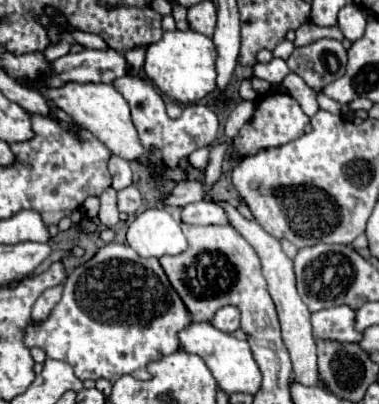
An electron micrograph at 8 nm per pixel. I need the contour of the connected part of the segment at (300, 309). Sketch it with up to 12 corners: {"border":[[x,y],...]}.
{"border":[[229,203],[229,223],[257,251],[295,381],[323,387],[311,311],[293,261],[259,223]]}

